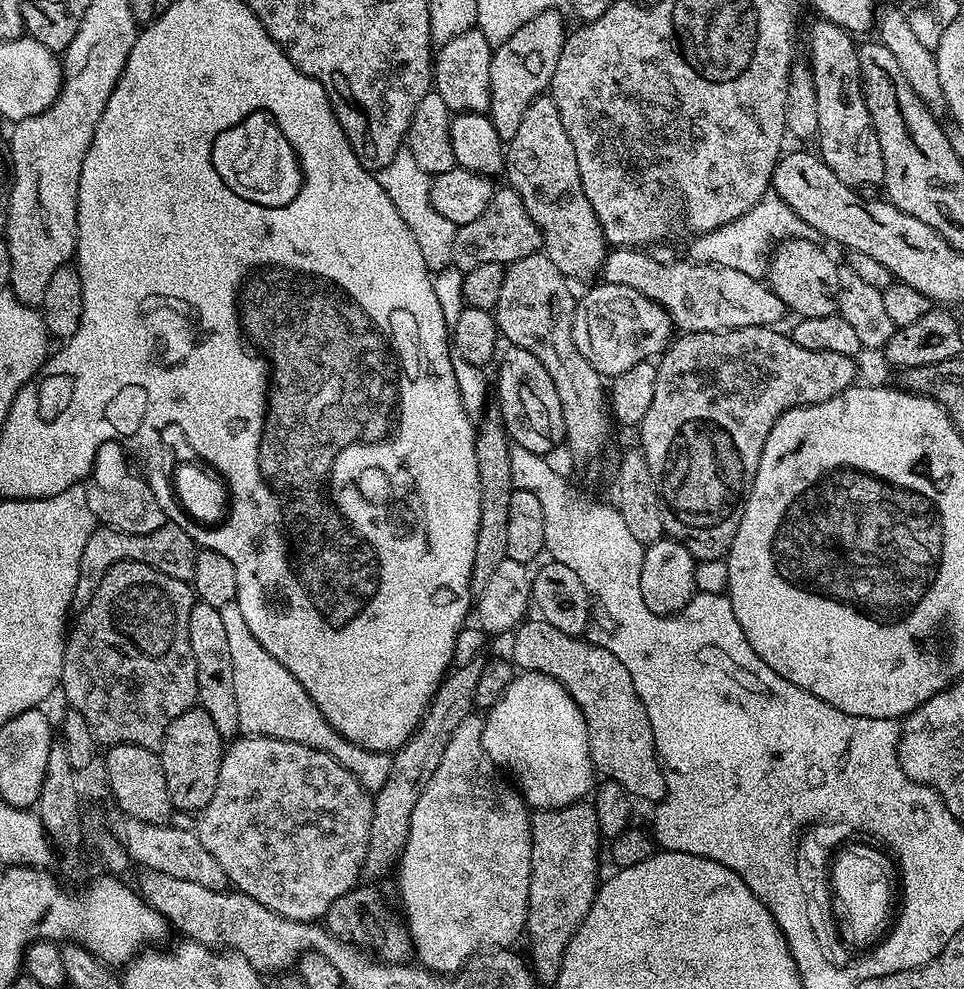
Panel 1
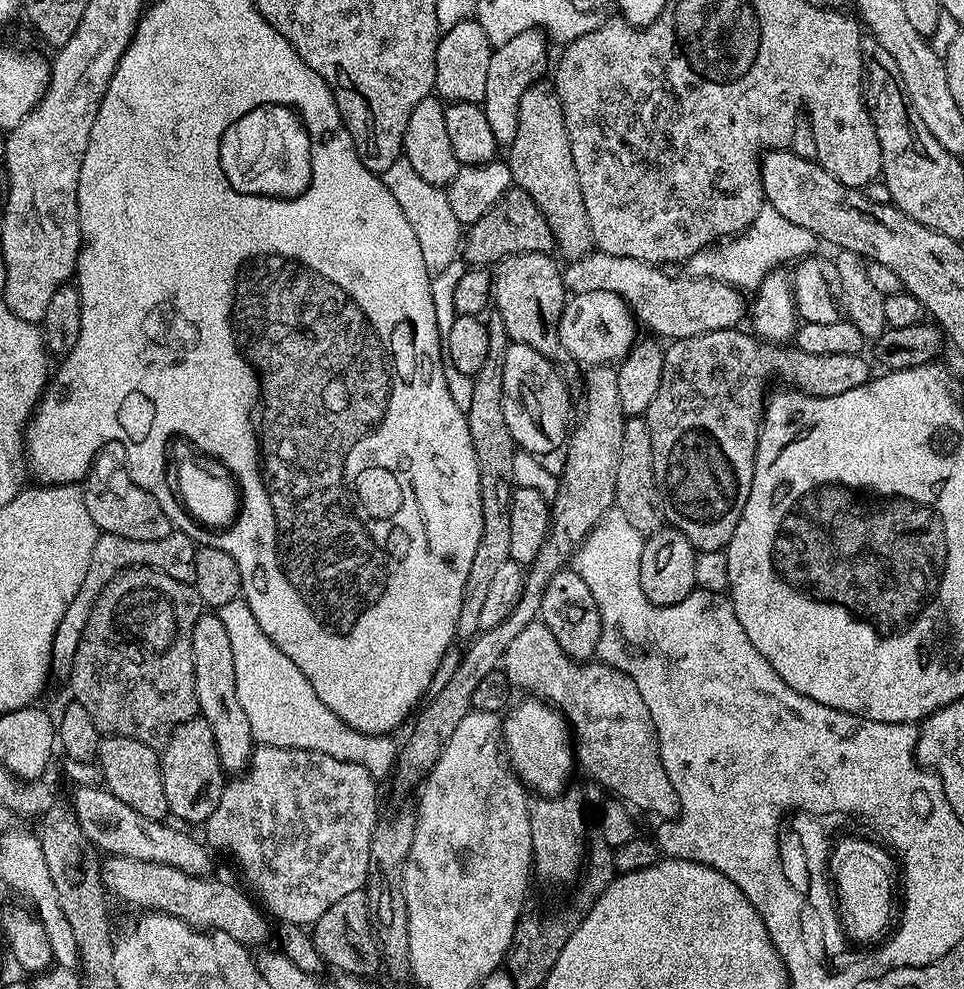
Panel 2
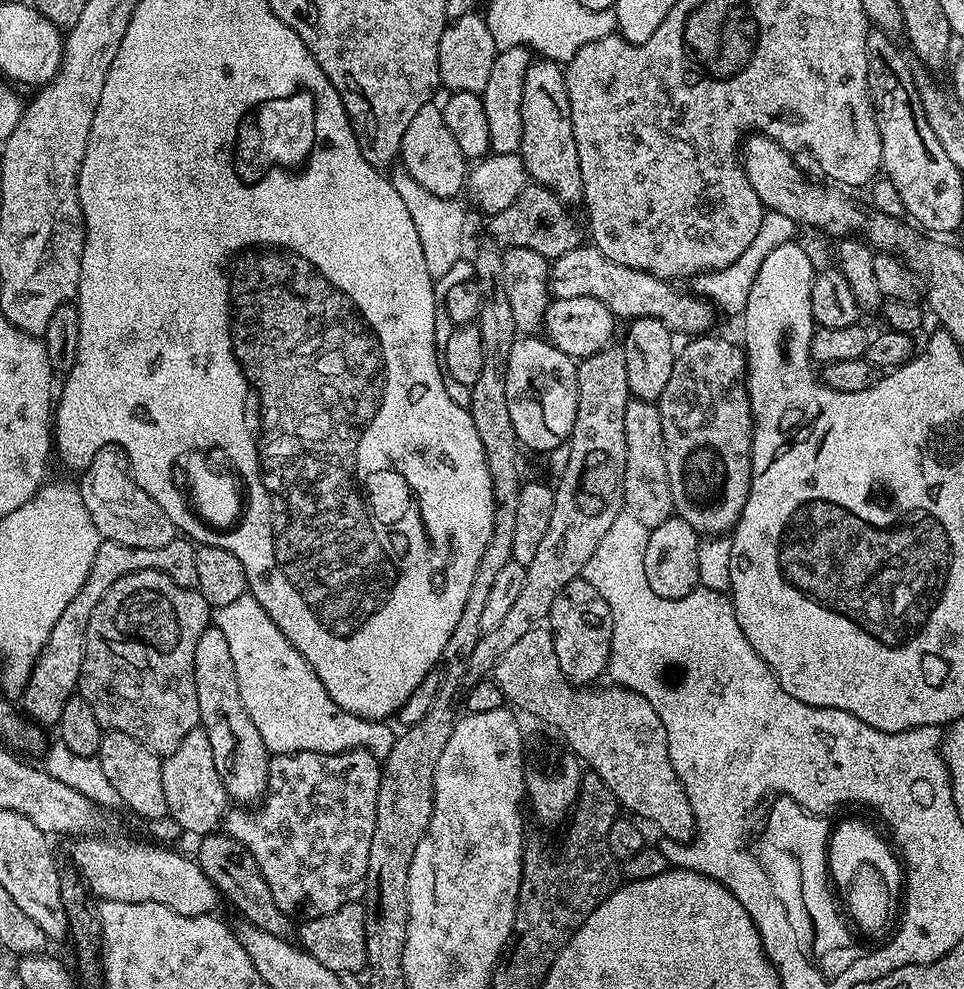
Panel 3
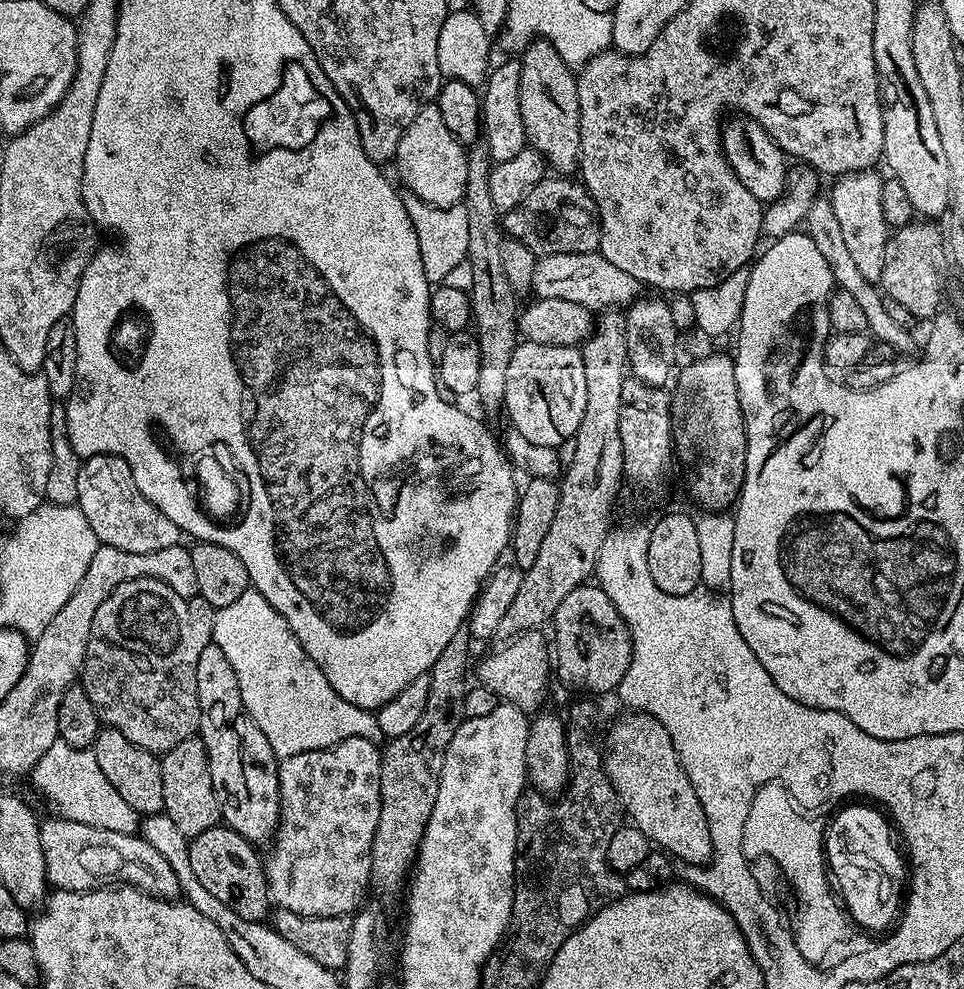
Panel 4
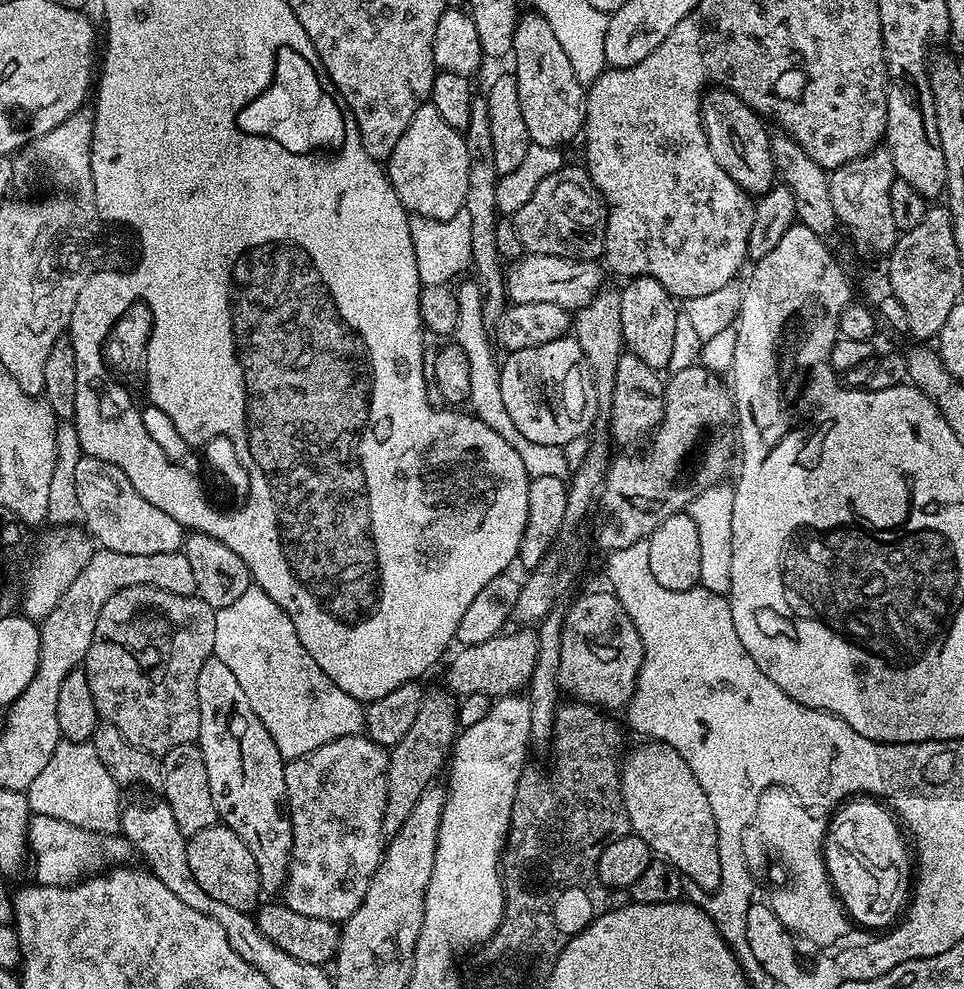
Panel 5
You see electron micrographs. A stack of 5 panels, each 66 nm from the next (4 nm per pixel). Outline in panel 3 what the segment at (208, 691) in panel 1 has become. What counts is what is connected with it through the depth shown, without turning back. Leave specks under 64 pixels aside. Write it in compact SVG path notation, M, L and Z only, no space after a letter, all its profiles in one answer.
M215 626L202 630L202 638L198 638L198 646L194 649L194 686L198 690L199 727L204 729L206 738L210 738L214 770L218 770L218 778L222 778L229 801L240 806L255 805L268 790L270 753L262 742L262 734L258 734L254 722L250 722L246 706L242 706L230 645L222 630Z

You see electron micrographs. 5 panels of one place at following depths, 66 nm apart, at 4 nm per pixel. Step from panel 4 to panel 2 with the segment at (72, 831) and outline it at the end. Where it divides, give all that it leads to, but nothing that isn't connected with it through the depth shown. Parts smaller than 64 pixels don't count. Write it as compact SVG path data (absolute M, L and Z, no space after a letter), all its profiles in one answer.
M109 855L100 865L100 881L104 884L105 893L140 908L136 910L165 912L192 928L230 934L230 938L245 946L260 944L270 936L267 922L256 910L257 905L254 902L252 905L244 894L243 887L235 888L224 880L212 879L211 875L191 876L182 870L174 870L174 866L142 862L125 856Z

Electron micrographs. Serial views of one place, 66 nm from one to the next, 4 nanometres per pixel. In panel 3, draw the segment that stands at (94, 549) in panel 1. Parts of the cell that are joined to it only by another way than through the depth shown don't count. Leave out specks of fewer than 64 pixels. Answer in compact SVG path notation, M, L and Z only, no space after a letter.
M187 538L171 540L168 545L158 546L154 550L122 546L118 542L101 539L98 554L94 554L94 566L90 566L90 574L86 574L82 590L74 594L74 599L66 606L66 610L62 610L58 622L54 622L54 630L50 630L50 638L46 638L46 646L42 646L32 667L32 673L22 693L23 715L40 726L59 725L62 706L66 706L68 699L78 692L82 658L86 658L86 626L90 626L90 614L94 614L94 606L102 602L102 594L106 594L106 590L110 590L110 586L114 586L118 578L142 570L154 570L169 576L178 586L195 588L198 582L196 550L197 545Z

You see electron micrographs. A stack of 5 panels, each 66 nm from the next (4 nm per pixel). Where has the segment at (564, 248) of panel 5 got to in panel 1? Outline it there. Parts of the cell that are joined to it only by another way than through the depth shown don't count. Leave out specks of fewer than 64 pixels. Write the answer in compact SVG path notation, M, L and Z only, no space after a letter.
M510 186L497 187L490 202L474 222L466 222L457 227L454 234L454 254L452 262L461 272L474 270L486 262L510 265L520 258L529 257L544 247L540 228L534 226L534 218L526 210L522 198Z

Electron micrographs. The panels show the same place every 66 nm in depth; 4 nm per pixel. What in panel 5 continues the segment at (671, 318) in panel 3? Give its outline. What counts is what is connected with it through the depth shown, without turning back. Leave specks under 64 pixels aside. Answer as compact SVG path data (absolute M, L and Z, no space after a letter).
M524 254L507 269L506 295L514 304L554 302L569 310L581 308L602 287L601 265L594 260L571 260L546 254Z

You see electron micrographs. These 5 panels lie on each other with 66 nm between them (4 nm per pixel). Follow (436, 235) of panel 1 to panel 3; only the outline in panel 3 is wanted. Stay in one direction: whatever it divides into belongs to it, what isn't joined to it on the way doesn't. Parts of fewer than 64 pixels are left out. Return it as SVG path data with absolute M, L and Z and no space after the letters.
M403 170L391 173L394 190L402 197L406 210L410 213L410 222L418 230L418 242L422 242L422 258L426 258L426 270L430 270L433 281L440 280L465 255L464 252L464 208L459 199L438 198L430 194L426 186L421 186L410 174Z

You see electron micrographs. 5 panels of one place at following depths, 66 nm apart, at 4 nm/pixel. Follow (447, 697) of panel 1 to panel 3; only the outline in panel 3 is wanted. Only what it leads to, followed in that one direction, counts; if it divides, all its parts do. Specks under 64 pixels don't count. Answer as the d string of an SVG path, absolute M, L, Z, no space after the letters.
M609 346L598 354L583 357L576 365L578 378L578 414L574 418L572 435L568 437L570 458L566 470L554 484L554 511L550 513L550 523L542 543L538 546L534 558L526 566L526 582L514 601L514 606L504 615L499 626L481 635L478 646L474 646L474 654L470 654L468 663L469 681L483 680L495 669L498 658L522 638L530 630L541 627L547 621L550 610L554 606L554 598L562 594L562 590L570 581L577 579L583 573L586 562L598 550L598 542L606 538L606 530L618 518L624 506L624 471L626 470L626 405L630 399L628 383L626 382L626 354L623 347Z

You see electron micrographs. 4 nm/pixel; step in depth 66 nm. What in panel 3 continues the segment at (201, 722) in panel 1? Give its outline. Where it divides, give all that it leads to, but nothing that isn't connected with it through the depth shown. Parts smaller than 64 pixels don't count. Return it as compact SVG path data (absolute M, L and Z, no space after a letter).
M197 726L178 742L178 750L174 750L162 760L162 791L166 794L168 816L184 832L193 832L196 838L203 838L215 833L229 811L230 801L222 786L222 778L218 778L218 770L214 770L214 750L210 750L210 738L206 738L204 729Z

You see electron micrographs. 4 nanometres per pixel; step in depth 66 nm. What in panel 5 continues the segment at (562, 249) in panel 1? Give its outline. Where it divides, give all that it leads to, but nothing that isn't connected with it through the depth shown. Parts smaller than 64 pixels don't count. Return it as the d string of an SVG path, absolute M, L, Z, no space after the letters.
M528 10L519 17L512 43L516 56L514 75L518 86L518 102L522 102L522 118L526 122L529 141L538 146L563 149L582 132L582 101L585 85L580 84L570 61L562 50L550 22L539 12Z

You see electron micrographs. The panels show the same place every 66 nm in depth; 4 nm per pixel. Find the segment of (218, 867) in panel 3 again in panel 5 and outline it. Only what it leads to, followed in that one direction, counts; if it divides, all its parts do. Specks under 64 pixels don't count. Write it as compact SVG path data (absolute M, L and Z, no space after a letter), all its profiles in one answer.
M217 822L187 837L187 842L186 862L190 862L190 874L194 874L198 886L202 886L210 898L218 898L218 902L247 913L251 913L261 903L258 862L254 862L254 854L246 850L246 842L242 842L234 830Z

